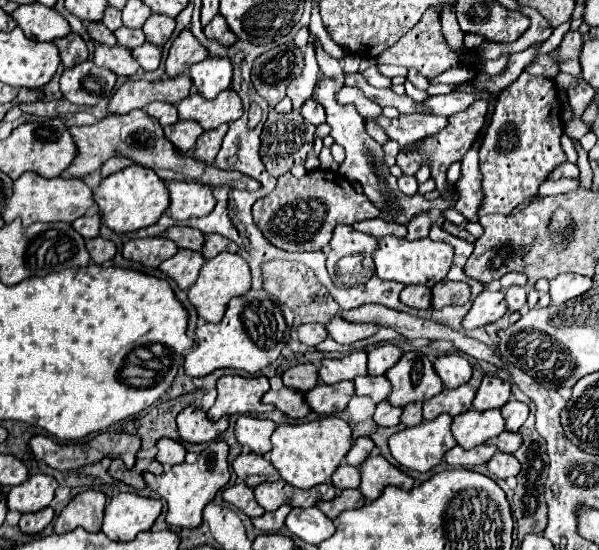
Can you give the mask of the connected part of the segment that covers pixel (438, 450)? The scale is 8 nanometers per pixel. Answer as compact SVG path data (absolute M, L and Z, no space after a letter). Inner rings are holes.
M440 415L432 421L422 421L416 427L408 427L390 437L392 457L406 469L420 473L436 467L444 453L456 445L450 431L452 417Z

